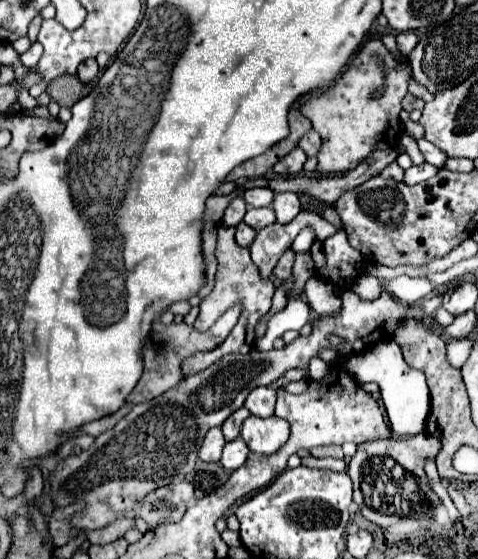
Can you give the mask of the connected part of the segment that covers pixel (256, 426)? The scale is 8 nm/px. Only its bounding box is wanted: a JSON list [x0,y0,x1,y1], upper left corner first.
[242,415,290,455]

